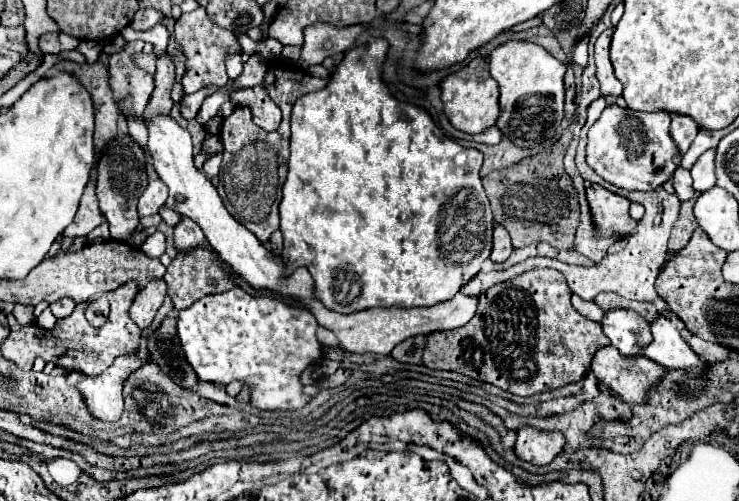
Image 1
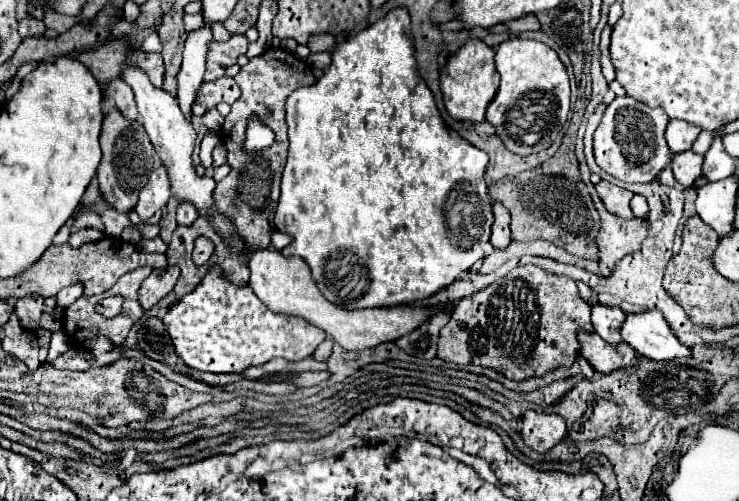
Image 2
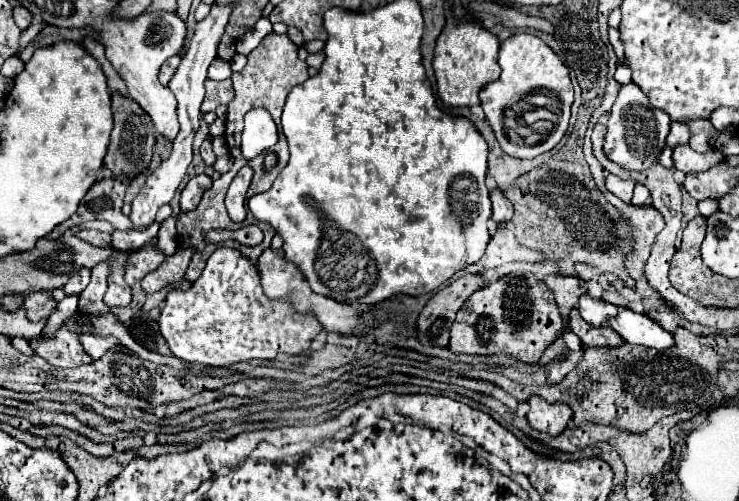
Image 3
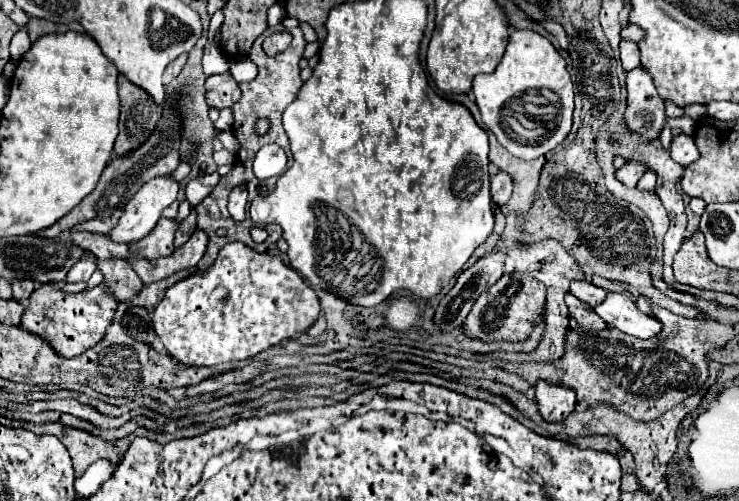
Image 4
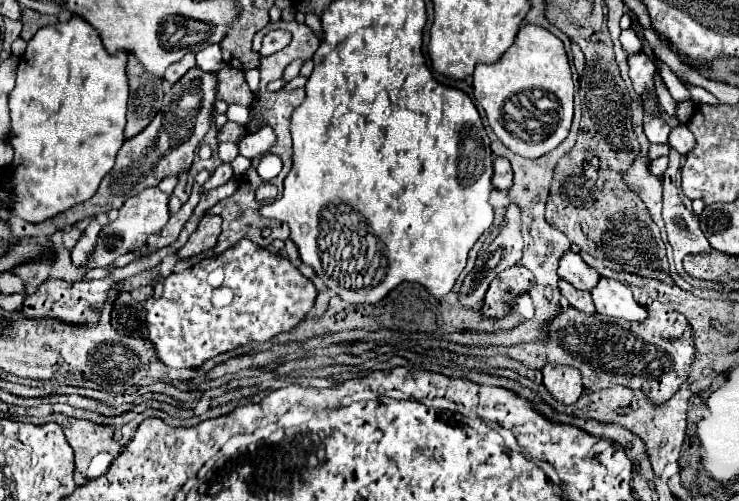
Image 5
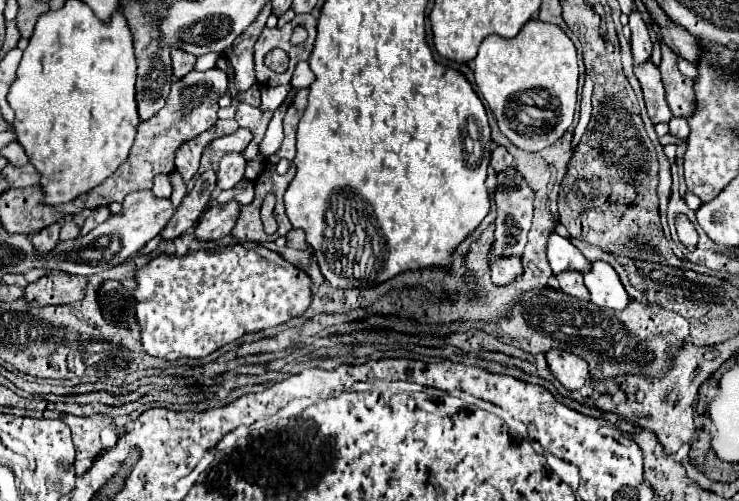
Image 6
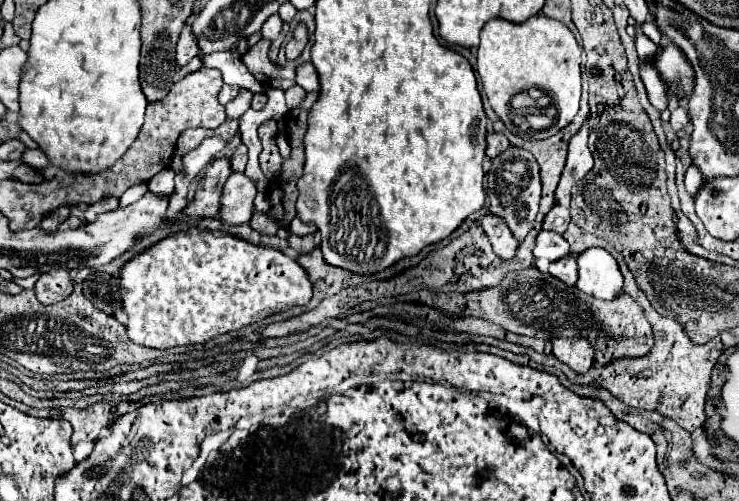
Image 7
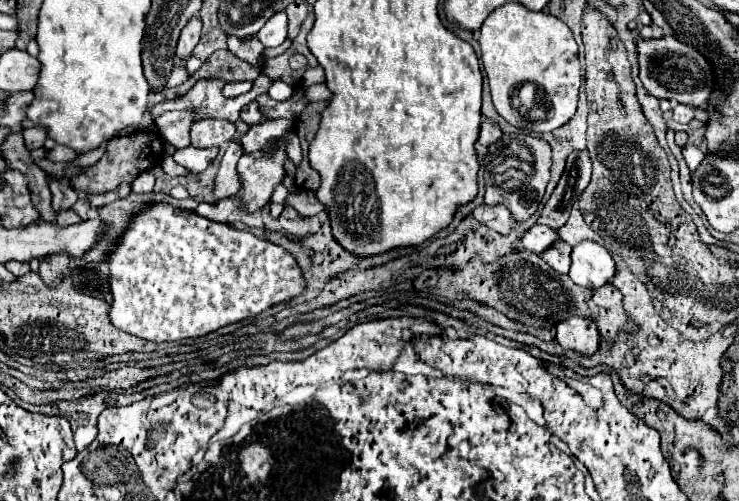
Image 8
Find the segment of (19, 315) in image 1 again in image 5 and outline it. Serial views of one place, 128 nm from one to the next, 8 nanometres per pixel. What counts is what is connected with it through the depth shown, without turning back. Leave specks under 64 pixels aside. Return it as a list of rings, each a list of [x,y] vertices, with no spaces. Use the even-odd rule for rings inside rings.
[[[230,180],[230,184],[224,184],[224,186],[216,188],[216,190],[210,190],[210,192],[206,192],[204,196],[200,196],[200,204],[194,208],[194,212],[192,212],[188,224],[184,226],[178,239],[172,246],[162,248],[162,250],[158,250],[158,252],[154,252],[154,254],[148,254],[146,258],[132,260],[132,262],[126,264],[124,268],[112,270],[110,276],[106,276],[106,278],[92,280],[92,282],[64,282],[64,280],[48,278],[46,282],[42,282],[42,284],[38,286],[38,290],[36,290],[32,296],[28,296],[28,298],[24,300],[22,314],[24,314],[26,318],[40,318],[40,320],[42,320],[42,318],[54,318],[54,320],[60,320],[60,322],[66,322],[66,324],[88,324],[88,326],[96,324],[96,322],[100,320],[100,308],[102,308],[102,304],[106,302],[108,290],[110,290],[114,284],[118,284],[118,282],[122,282],[122,280],[126,280],[126,278],[130,278],[130,276],[134,276],[134,274],[138,274],[138,272],[142,272],[142,270],[154,268],[156,264],[162,262],[164,256],[168,256],[168,254],[176,252],[180,246],[184,246],[192,232],[196,230],[196,226],[198,226],[202,214],[204,214],[208,208],[212,208],[216,202],[220,202],[220,200],[232,196],[232,194],[234,194],[234,180]]]

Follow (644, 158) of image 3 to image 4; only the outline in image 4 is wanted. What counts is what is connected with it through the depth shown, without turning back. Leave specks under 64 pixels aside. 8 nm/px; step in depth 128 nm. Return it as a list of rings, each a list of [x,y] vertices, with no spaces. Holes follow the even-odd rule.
[[[640,66],[626,76],[626,112],[624,124],[632,134],[640,136],[642,144],[656,140],[666,124],[664,102],[660,100],[652,78]]]

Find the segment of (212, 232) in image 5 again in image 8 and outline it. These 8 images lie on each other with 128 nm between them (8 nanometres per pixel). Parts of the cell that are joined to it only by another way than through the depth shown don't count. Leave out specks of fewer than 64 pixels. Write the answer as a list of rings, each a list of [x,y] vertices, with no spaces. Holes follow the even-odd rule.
[[[286,136],[278,140],[278,150],[272,156],[264,156],[262,152],[252,152],[238,160],[236,170],[240,172],[244,212],[252,214],[262,210],[270,202],[272,190],[278,184],[282,184],[284,162],[286,162],[284,140]]]

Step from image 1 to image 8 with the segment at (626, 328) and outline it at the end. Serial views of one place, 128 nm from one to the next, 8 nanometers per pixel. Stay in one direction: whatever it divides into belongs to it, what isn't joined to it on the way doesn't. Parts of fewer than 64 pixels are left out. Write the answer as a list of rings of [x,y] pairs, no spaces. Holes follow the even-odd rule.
[[[534,224],[522,238],[522,246],[534,254],[542,254],[544,250],[548,250],[554,242],[558,240],[558,234],[554,230],[550,230],[548,226],[540,226]]]

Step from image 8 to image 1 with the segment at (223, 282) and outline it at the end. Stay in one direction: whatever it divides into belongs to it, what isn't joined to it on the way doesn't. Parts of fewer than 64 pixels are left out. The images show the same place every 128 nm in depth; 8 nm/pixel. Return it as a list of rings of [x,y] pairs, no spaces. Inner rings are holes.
[[[232,288],[232,290],[222,292],[222,294],[204,296],[202,300],[194,302],[190,308],[178,312],[178,338],[180,338],[180,342],[182,342],[186,360],[192,364],[194,372],[198,374],[198,378],[204,380],[204,382],[214,382],[214,384],[224,384],[224,386],[230,384],[232,380],[240,380],[244,386],[248,386],[248,390],[250,390],[250,404],[252,404],[254,408],[258,408],[258,410],[300,410],[300,408],[304,408],[304,406],[312,400],[312,398],[310,398],[308,394],[304,394],[304,390],[302,390],[304,384],[300,382],[300,374],[302,374],[308,366],[316,364],[316,362],[322,358],[320,342],[316,340],[316,328],[318,328],[316,318],[314,318],[312,314],[308,314],[306,310],[294,308],[294,306],[290,306],[290,304],[280,304],[280,302],[274,300],[274,298],[254,298],[254,296],[250,296],[248,292],[244,292],[244,290],[240,290],[240,288]]]

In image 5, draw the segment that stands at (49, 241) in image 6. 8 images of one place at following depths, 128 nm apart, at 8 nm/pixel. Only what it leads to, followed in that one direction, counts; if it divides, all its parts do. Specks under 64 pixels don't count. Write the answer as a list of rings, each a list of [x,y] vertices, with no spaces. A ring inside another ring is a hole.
[[[50,262],[24,264],[24,266],[18,266],[14,274],[24,280],[26,294],[32,294],[38,288],[38,284],[42,284],[50,276]]]

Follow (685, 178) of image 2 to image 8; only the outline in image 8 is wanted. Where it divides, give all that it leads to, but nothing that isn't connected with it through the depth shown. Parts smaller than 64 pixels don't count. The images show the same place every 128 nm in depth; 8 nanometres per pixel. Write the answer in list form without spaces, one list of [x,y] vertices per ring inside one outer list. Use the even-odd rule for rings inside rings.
[[[678,104],[674,108],[674,120],[680,122],[680,124],[688,124],[692,120],[692,114],[694,114],[694,108],[692,106],[684,106],[684,104]]]

